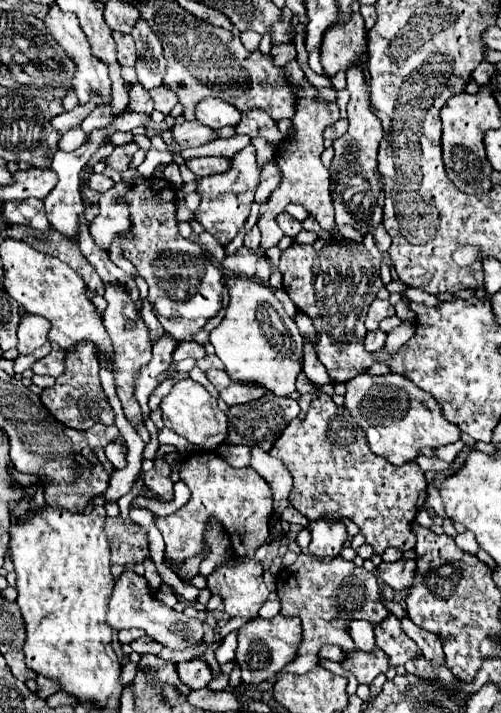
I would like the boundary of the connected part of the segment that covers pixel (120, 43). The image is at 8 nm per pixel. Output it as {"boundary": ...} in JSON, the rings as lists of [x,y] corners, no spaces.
{"boundary":[[[117,31],[113,33],[113,39],[117,43],[117,53],[119,53],[119,63],[121,65],[129,65],[135,67],[137,61],[137,49],[135,49],[135,41],[131,35],[119,35]]]}

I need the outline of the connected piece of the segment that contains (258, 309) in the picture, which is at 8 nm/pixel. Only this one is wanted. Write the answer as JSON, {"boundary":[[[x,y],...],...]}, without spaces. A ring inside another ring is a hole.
{"boundary":[[[227,275],[225,287],[229,291],[229,305],[219,327],[211,331],[211,343],[215,355],[223,361],[227,375],[233,381],[259,383],[273,395],[287,397],[295,391],[295,379],[301,373],[303,359],[303,337],[299,335],[295,321],[285,313],[283,305],[273,295],[273,289],[251,281],[245,275]],[[273,317],[281,319],[273,321]]]}

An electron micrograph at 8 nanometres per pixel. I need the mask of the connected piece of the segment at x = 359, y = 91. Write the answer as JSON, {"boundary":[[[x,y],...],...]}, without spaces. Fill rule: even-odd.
{"boundary":[[[351,67],[351,71],[347,71],[347,89],[351,93],[351,101],[347,105],[349,129],[345,135],[333,141],[335,157],[331,165],[331,197],[337,225],[351,225],[361,235],[369,235],[377,229],[383,215],[383,183],[377,173],[377,149],[383,129],[379,127],[379,119],[375,119],[369,107],[369,85],[363,71],[359,71],[357,67]],[[359,177],[365,183],[357,183]]]}

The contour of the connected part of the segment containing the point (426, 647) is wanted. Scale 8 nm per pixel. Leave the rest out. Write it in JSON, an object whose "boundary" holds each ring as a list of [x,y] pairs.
{"boundary":[[[409,617],[401,619],[401,627],[419,645],[419,649],[423,651],[423,655],[429,655],[429,659],[435,661],[435,663],[445,661],[445,653],[443,653],[443,645],[441,645],[439,635],[429,633],[429,631],[417,627]]]}

